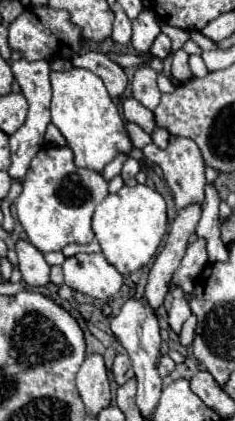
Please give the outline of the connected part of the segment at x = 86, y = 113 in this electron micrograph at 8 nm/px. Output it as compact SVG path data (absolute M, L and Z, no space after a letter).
M88 69L52 71L52 123L64 135L68 147L74 153L76 167L102 171L118 153L130 153L134 149L118 107L112 103L102 79Z

